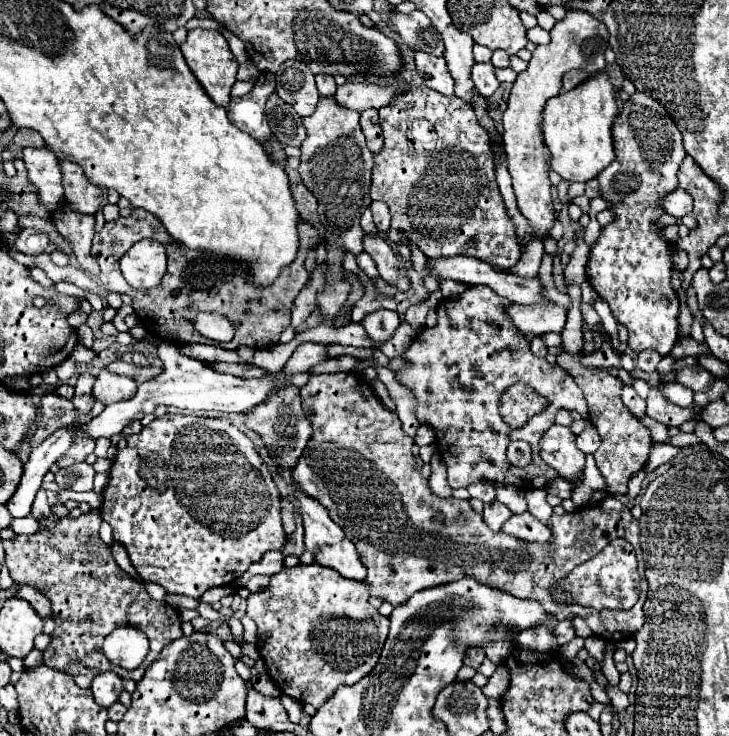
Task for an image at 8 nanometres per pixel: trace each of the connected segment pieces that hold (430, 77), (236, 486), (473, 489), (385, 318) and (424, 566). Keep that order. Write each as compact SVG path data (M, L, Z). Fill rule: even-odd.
M417 51L415 63L417 63L417 71L425 77L427 87L431 87L447 97L455 95L455 81L451 79L451 73L447 71L443 57L433 57L423 51Z
M163 415L159 419L153 419L147 427L143 427L141 433L127 437L127 449L119 451L109 473L109 485L103 491L103 503L101 503L101 517L113 527L115 541L123 543L133 567L137 569L143 583L159 583L167 589L167 593L187 595L199 599L207 589L217 585L229 585L237 581L251 563L257 563L267 551L271 549L283 549L287 541L287 533L283 531L283 519L281 519L281 493L271 477L271 471L267 463L257 453L251 439L239 431L229 419L223 417L199 417L199 415Z
M479 481L479 483L471 485L467 491L469 491L471 497L475 497L475 499L479 499L479 501L483 501L483 503L491 503L491 501L495 501L495 491L493 491L493 489L495 489L493 483Z
M379 309L379 311L367 313L363 317L363 321L361 321L361 327L367 331L369 339L377 347L381 347L397 331L397 327L399 327L399 315L395 311L389 311L389 309Z
M357 373L311 375L309 383L301 387L301 399L303 399L303 411L313 427L313 435L293 469L293 477L305 495L317 499L319 503L327 507L331 519L355 543L359 557L363 565L367 567L365 583L371 585L371 595L381 597L383 601L389 601L391 605L397 607L421 589L449 583L469 575L489 583L491 587L505 589L515 597L539 599L545 611L549 615L555 615L557 619L573 619L575 615L581 615L587 621L593 635L615 641L615 643L633 637L633 633L645 623L643 603L647 599L649 581L643 575L645 565L643 565L641 547L639 547L639 521L631 515L629 507L623 505L617 497L607 495L603 501L579 507L573 513L565 513L561 517L553 515L549 525L553 531L553 541L555 541L553 555L547 555L549 545L539 547L535 543L525 543L517 539L517 547L513 547L503 533L493 533L483 523L483 517L471 511L469 501L459 501L455 497L439 499L437 495L429 491L427 479L421 477L419 469L415 467L415 457L411 453L413 439L401 429L401 421L397 419L397 415L383 407L383 403L373 393L373 387L361 375ZM461 515L469 515L471 521L467 525L461 525L459 523ZM617 537L627 539L635 547L637 559L639 559L639 573L643 577L641 597L631 607L631 611L591 611L589 607L579 607L577 603L555 603L551 599L551 591L555 589L555 583L559 583L559 579L563 579L567 571L573 571L575 567L579 567L579 563L593 559L599 551L603 551L605 545L609 545Z

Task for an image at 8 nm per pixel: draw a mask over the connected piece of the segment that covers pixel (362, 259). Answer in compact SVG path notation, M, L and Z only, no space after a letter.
M365 251L359 253L357 265L359 265L359 269L361 269L367 277L377 277L377 267L375 267L375 263L369 259L369 255L367 255Z

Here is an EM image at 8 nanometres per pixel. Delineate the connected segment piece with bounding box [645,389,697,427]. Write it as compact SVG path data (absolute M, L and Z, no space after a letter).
M651 389L649 397L645 401L647 401L647 415L667 427L679 427L681 423L685 423L697 415L695 409L683 409L683 407L669 403L657 389Z

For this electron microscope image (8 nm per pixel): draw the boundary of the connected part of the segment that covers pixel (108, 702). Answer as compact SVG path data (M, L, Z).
M113 671L97 675L93 679L93 683L91 683L91 691L93 691L95 703L99 703L105 709L111 707L115 701L119 701L123 685L125 685L125 681L117 673L113 673Z

